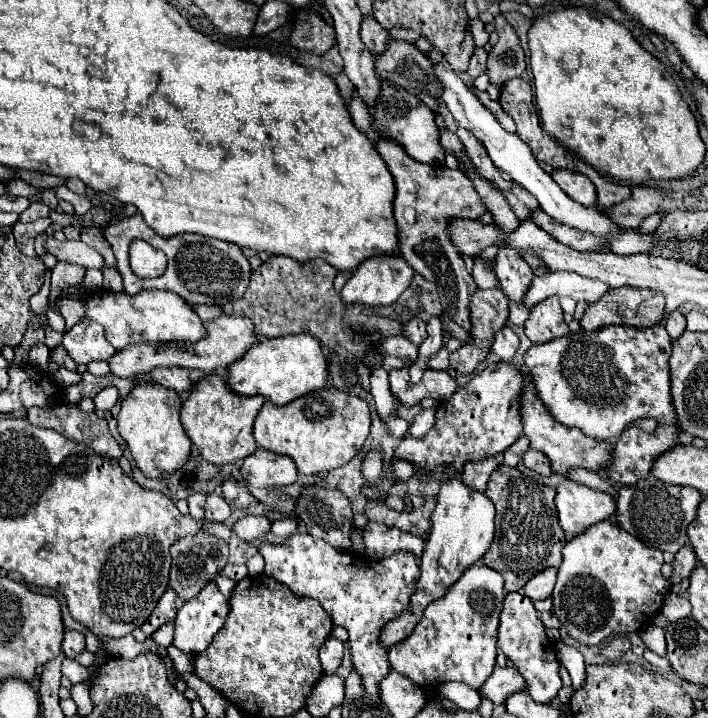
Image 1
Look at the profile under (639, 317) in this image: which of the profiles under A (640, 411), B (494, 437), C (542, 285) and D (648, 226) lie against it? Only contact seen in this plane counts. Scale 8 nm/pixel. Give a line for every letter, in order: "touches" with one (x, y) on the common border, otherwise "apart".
A: touches (620, 324)
B: apart
C: touches (600, 296)
D: apart

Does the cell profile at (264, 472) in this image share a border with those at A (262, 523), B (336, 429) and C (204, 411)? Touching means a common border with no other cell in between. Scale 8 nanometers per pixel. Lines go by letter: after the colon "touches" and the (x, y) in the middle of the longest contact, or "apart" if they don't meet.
A: apart
B: touches (281, 453)
C: touches (248, 455)

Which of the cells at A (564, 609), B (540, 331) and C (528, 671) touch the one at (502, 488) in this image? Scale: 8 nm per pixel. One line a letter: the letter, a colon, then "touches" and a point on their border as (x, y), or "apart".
A: touches (561, 553)
B: apart
C: touches (513, 591)

